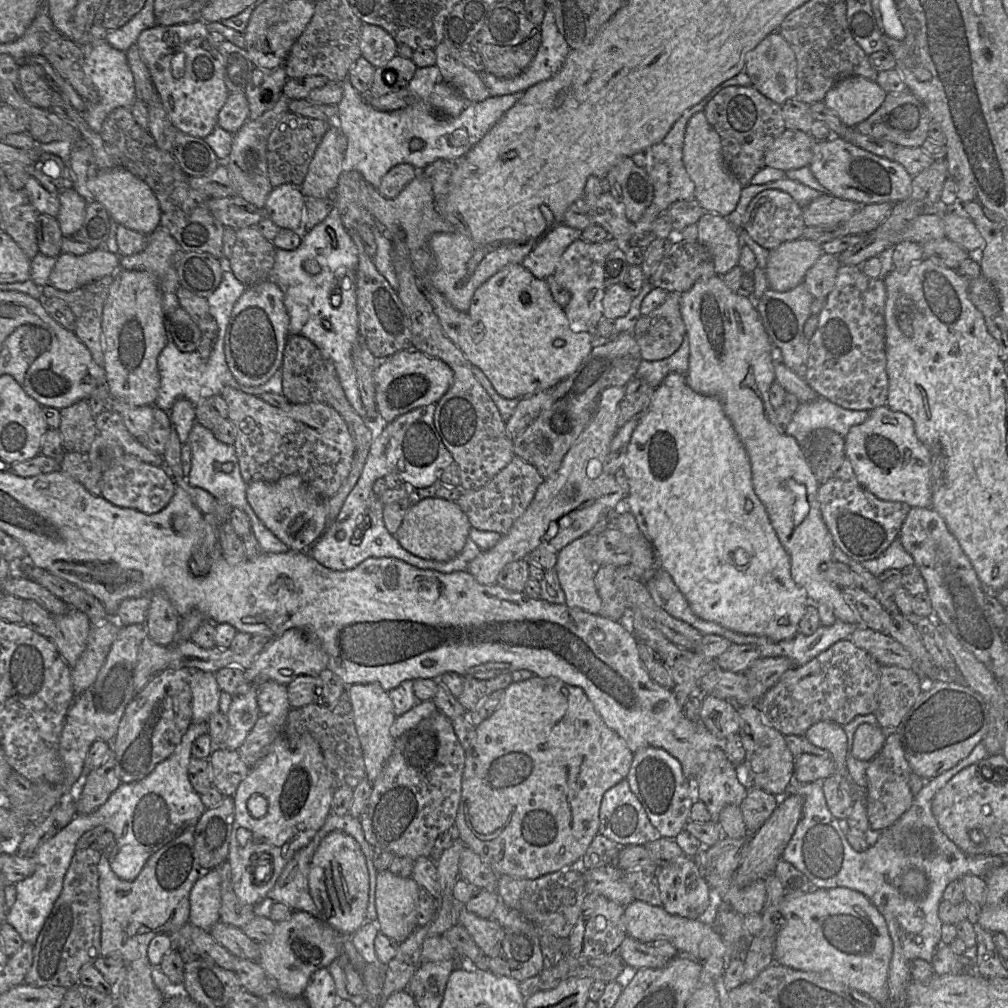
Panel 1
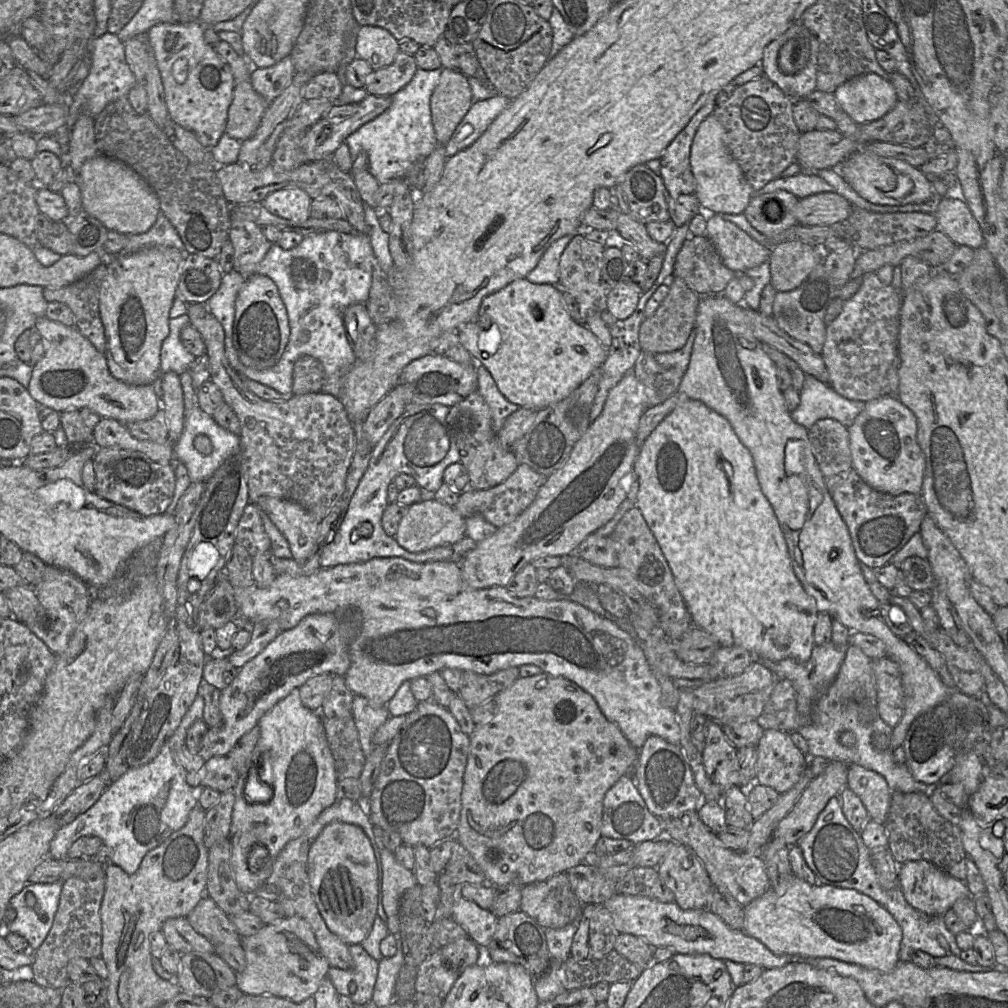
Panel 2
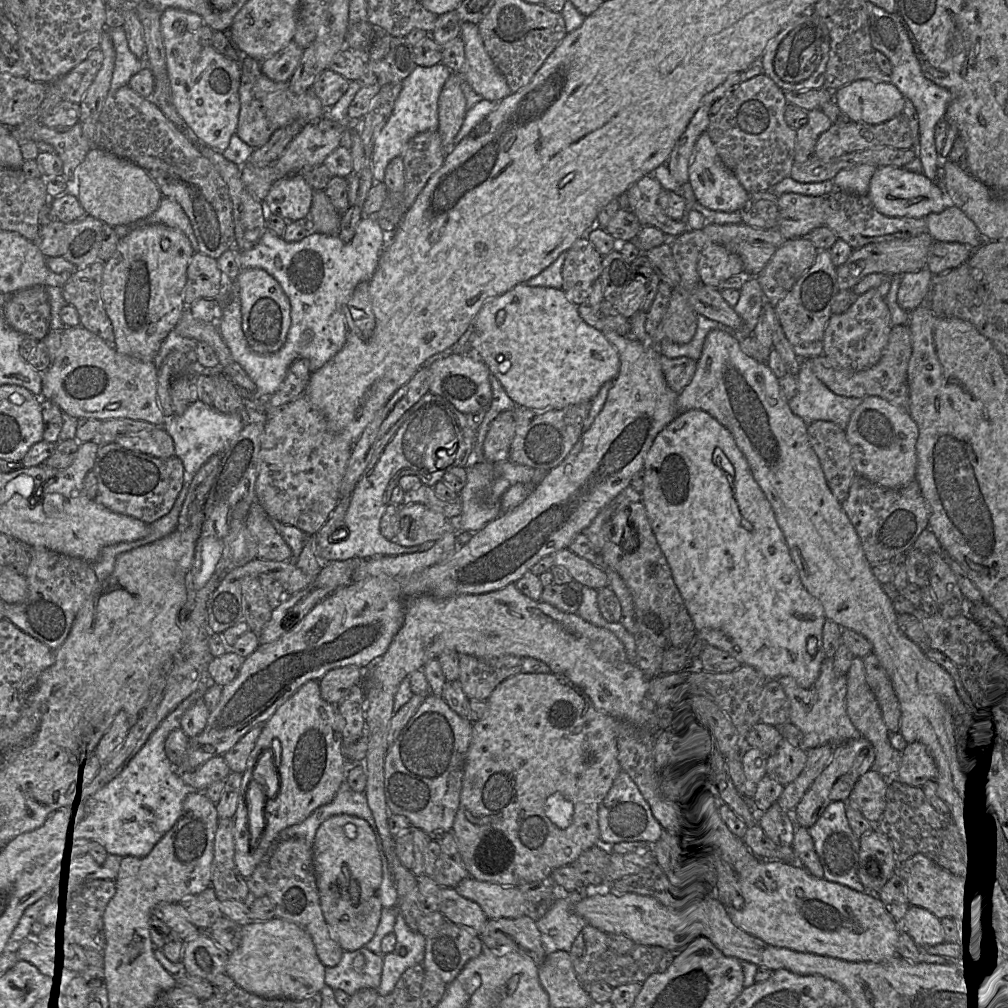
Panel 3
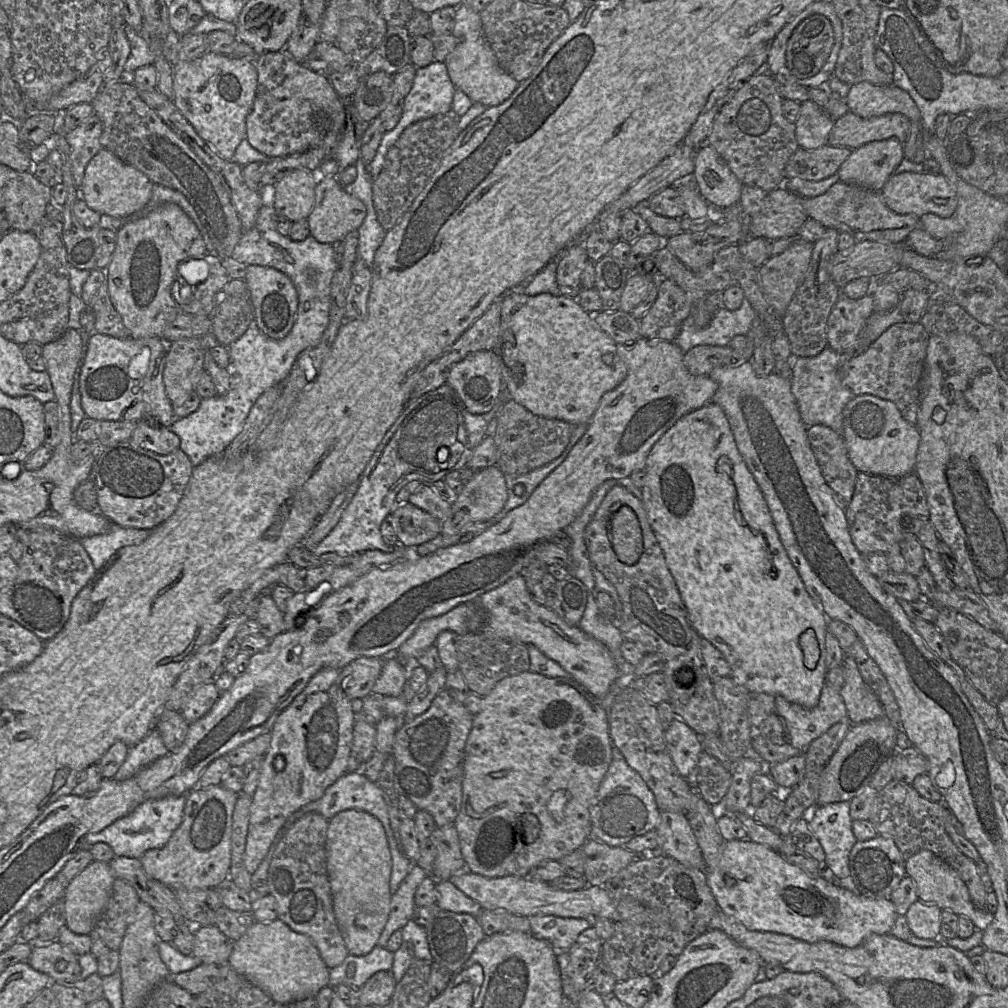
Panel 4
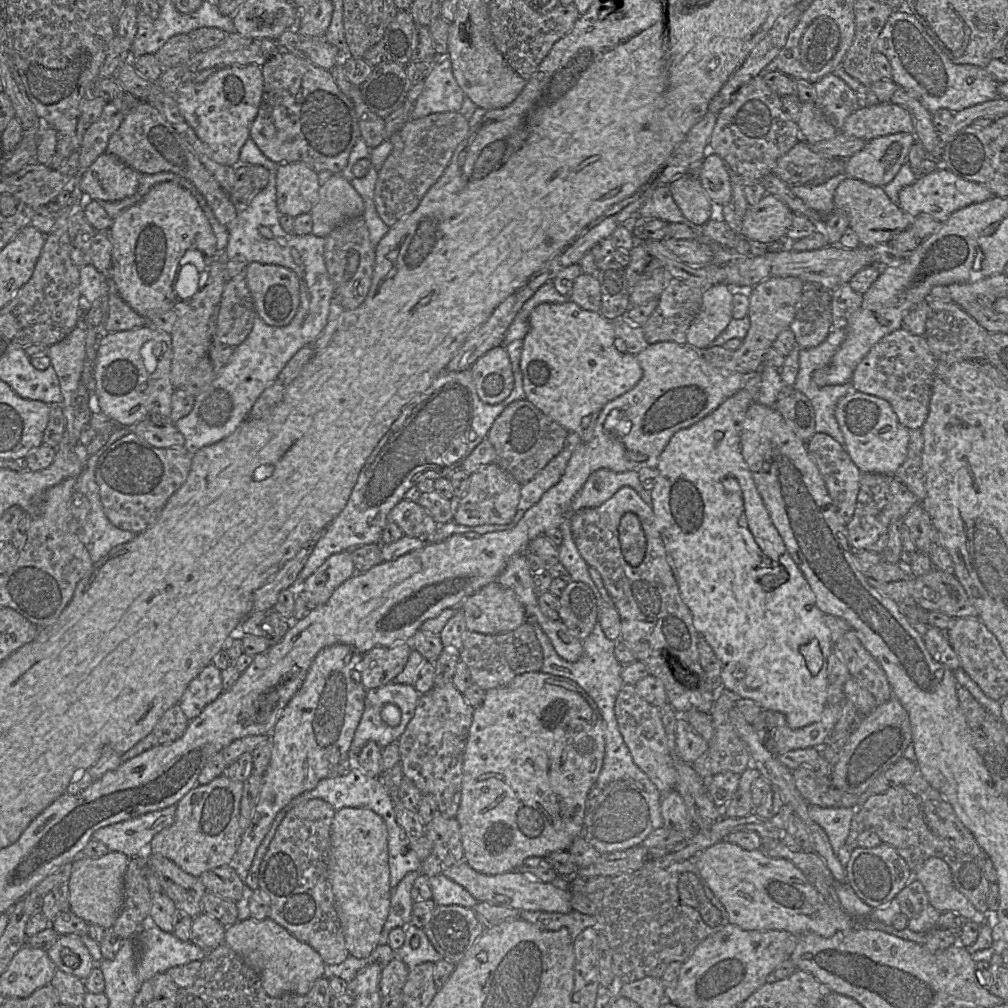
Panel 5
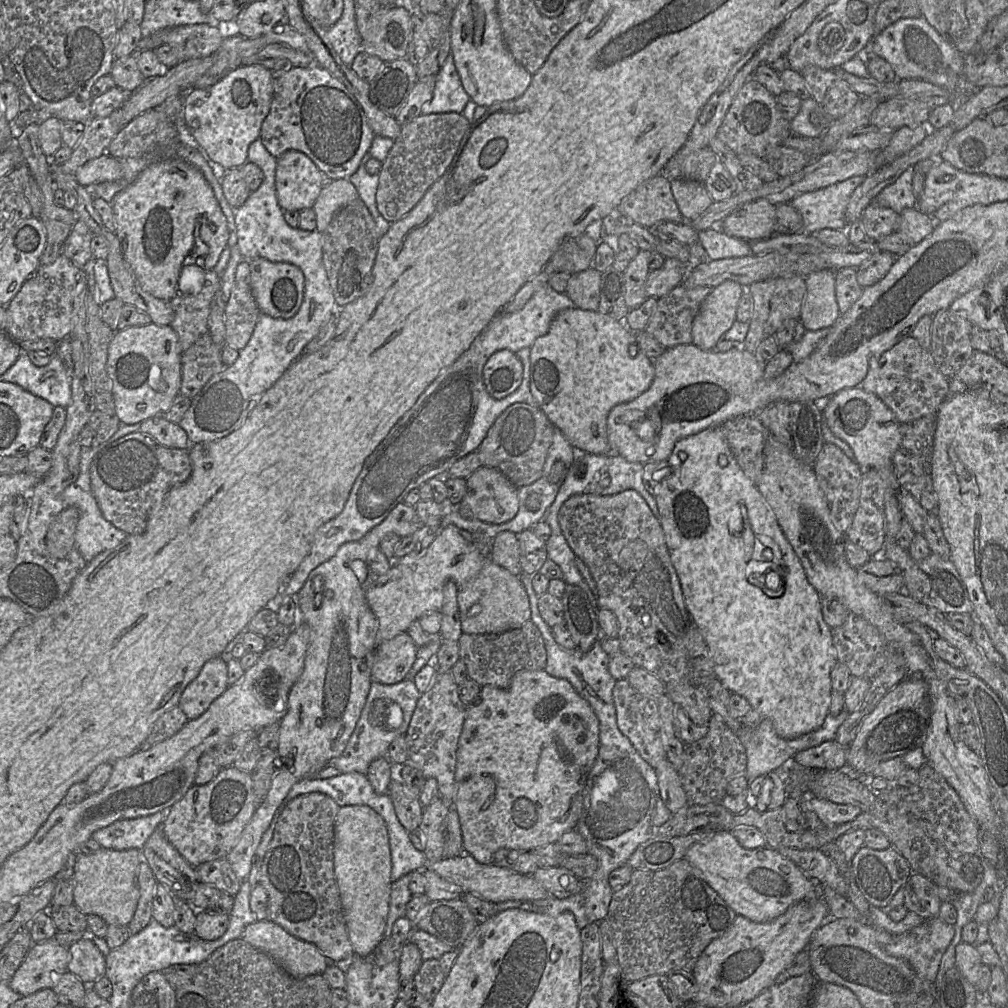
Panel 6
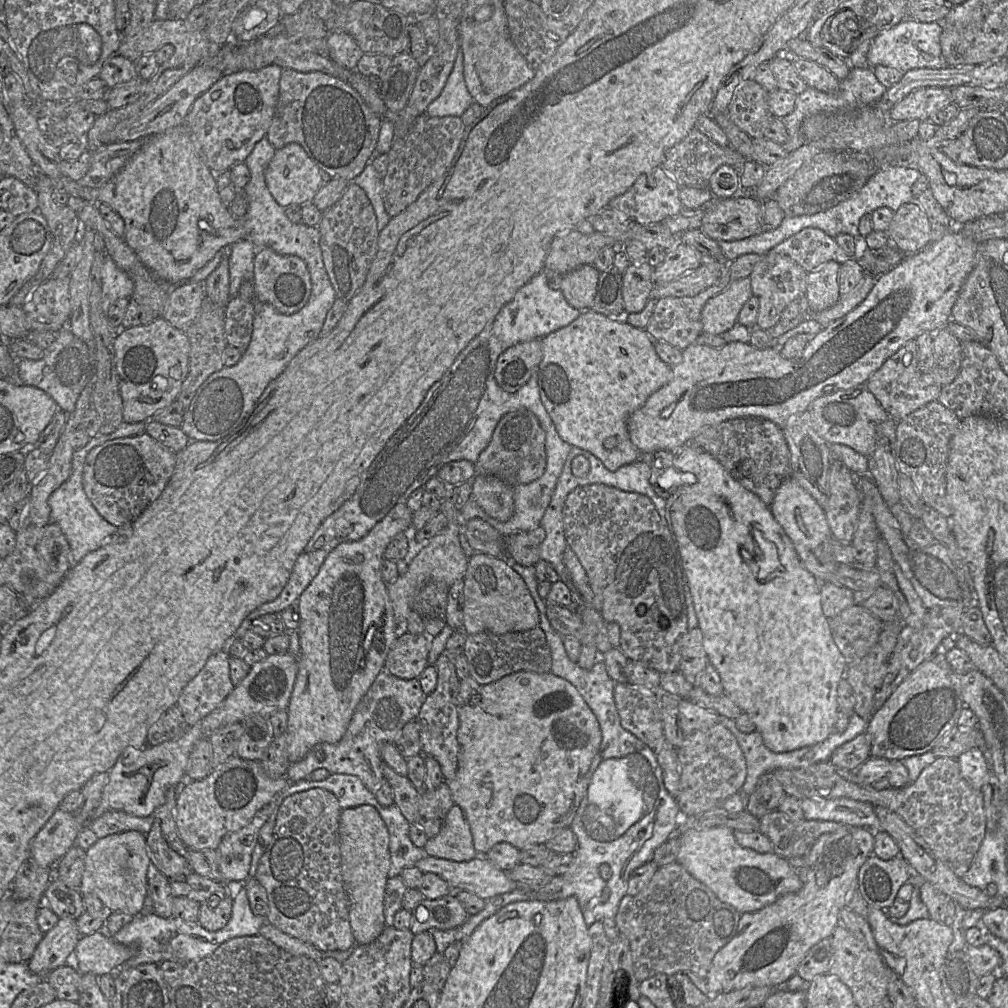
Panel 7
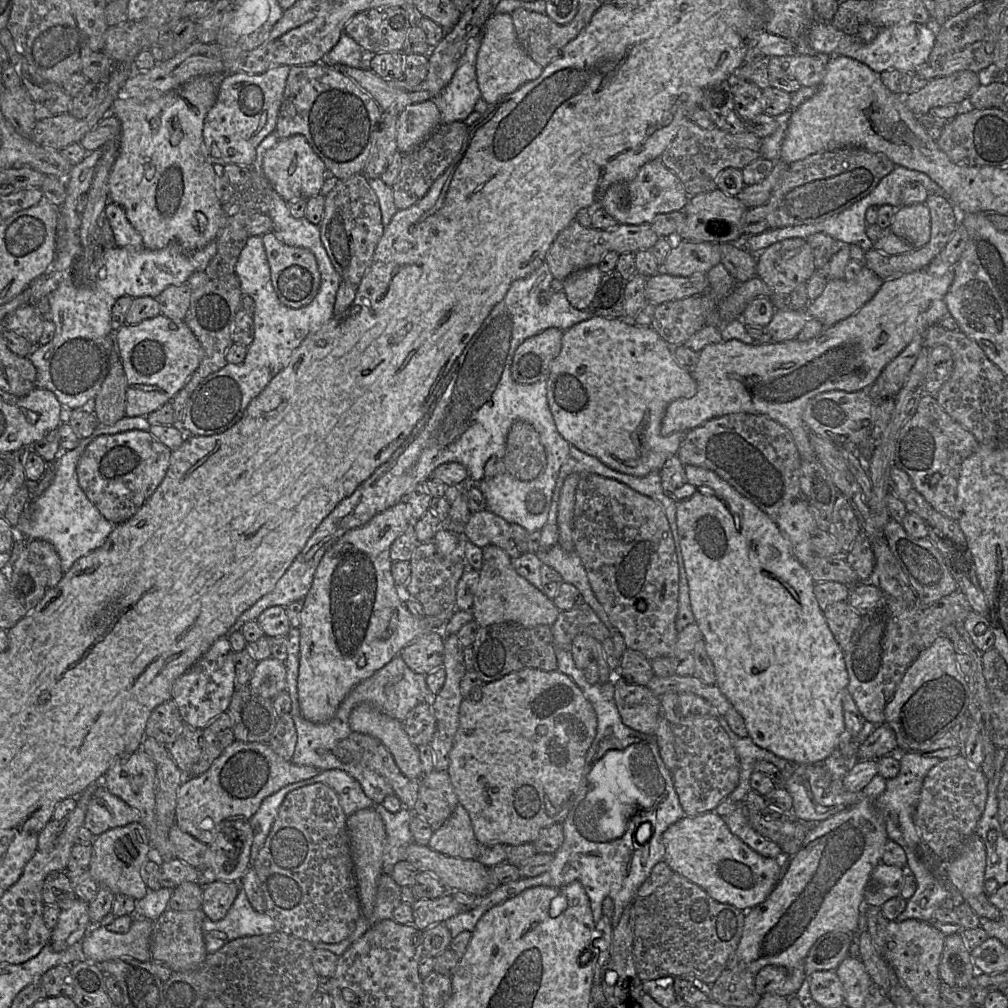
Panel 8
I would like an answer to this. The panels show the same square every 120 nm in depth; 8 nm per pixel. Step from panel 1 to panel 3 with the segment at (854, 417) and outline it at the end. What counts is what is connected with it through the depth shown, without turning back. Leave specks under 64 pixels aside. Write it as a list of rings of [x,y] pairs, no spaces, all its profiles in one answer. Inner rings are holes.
[[[809,360],[799,361],[797,393],[789,401],[790,410],[807,426],[818,420],[831,421],[845,431],[852,412],[862,399],[833,393],[815,376]]]

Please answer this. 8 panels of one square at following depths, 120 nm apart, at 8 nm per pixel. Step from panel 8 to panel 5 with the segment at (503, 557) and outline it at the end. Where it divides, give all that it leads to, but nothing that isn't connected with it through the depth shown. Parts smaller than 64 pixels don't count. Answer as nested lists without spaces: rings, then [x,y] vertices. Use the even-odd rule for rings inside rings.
[[[496,581],[489,583],[475,594],[466,598],[459,609],[463,612],[466,629],[479,634],[500,634],[518,628],[526,621],[525,608],[512,589],[500,586]]]

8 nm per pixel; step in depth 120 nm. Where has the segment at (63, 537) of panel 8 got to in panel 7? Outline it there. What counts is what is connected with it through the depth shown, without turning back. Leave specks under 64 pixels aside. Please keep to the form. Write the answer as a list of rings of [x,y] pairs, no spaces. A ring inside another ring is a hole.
[[[122,422],[120,426],[110,434],[100,434],[90,438],[89,442],[73,453],[72,470],[69,478],[57,488],[49,497],[48,503],[51,509],[50,523],[60,526],[63,534],[70,545],[70,566],[80,562],[85,555],[101,547],[116,532],[118,527],[107,522],[95,509],[87,497],[83,487],[83,470],[87,454],[96,446],[109,440],[134,436],[145,432],[146,422],[127,423]]]

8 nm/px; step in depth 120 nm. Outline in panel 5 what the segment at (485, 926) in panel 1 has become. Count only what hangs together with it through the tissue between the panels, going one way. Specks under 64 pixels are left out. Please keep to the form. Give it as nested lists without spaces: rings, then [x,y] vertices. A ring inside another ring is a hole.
[[[439,874],[428,878],[432,900],[436,905],[459,905],[465,908],[473,908],[476,905],[476,899],[464,887],[444,875]]]

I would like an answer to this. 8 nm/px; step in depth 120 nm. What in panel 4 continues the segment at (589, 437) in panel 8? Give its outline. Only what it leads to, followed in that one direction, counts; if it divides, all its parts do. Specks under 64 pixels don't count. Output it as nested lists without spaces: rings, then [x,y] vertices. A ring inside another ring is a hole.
[[[521,289],[502,297],[500,340],[492,351],[501,360],[503,388],[506,389],[508,399],[535,415],[563,420],[577,426],[588,425],[602,396],[615,389],[627,376],[627,367],[619,357],[616,345],[577,299],[550,293],[528,296]]]

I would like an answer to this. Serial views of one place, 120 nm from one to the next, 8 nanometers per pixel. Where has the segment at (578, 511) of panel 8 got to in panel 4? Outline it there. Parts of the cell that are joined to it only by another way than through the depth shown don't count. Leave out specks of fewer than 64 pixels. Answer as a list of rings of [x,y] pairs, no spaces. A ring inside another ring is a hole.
[[[621,485],[614,486],[605,496],[591,521],[585,528],[584,540],[588,557],[592,565],[616,588],[622,603],[621,618],[617,623],[624,641],[637,644],[645,654],[658,653],[663,655],[665,665],[662,670],[665,685],[668,691],[668,703],[671,705],[677,718],[683,720],[700,737],[706,734],[719,734],[720,709],[713,692],[713,682],[707,675],[701,657],[702,637],[694,629],[675,579],[672,576],[665,555],[648,521],[647,512],[641,500],[635,497],[628,489]],[[623,506],[630,507],[640,522],[644,550],[639,561],[634,565],[622,563],[615,554],[612,546],[612,520],[616,512]]]

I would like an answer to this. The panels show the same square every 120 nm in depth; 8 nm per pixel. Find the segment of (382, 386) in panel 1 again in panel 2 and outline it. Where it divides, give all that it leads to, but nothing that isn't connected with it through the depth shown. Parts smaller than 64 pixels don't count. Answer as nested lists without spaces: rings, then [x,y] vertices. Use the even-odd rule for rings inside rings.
[[[428,354],[403,368],[399,384],[407,385],[411,389],[413,404],[440,403],[452,407],[478,390],[477,368],[472,364],[457,363],[442,355]]]

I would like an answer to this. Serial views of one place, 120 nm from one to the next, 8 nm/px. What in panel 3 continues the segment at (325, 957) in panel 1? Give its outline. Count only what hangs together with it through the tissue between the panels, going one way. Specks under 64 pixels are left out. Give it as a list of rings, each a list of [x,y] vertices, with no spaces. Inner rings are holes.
[[[275,917],[242,927],[241,943],[229,954],[226,975],[245,991],[262,998],[302,1001],[326,985],[325,968],[310,935],[297,924]]]

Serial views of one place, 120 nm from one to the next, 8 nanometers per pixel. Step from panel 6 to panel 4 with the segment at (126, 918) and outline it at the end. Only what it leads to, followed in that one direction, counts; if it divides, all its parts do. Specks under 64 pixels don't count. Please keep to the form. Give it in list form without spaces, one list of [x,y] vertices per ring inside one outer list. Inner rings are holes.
[[[92,861],[76,875],[65,889],[65,926],[76,934],[90,934],[107,907],[115,879],[109,862],[101,861]]]

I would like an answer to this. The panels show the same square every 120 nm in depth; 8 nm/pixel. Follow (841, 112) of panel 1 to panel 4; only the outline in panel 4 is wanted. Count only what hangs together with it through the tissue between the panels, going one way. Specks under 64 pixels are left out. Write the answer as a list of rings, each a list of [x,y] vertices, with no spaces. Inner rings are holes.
[[[867,81],[851,85],[845,98],[849,111],[862,118],[901,113],[910,121],[921,121],[921,112],[905,90],[891,85],[875,85]]]

